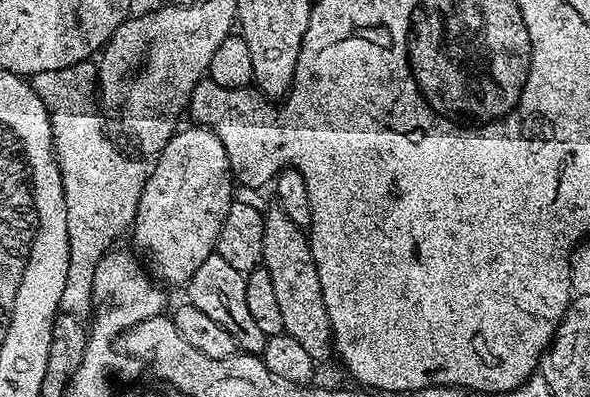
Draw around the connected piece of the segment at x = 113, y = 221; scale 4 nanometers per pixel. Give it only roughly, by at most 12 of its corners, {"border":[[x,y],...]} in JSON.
{"border":[[93,62],[32,77],[68,209],[59,312],[131,230],[151,164],[102,128]]}

